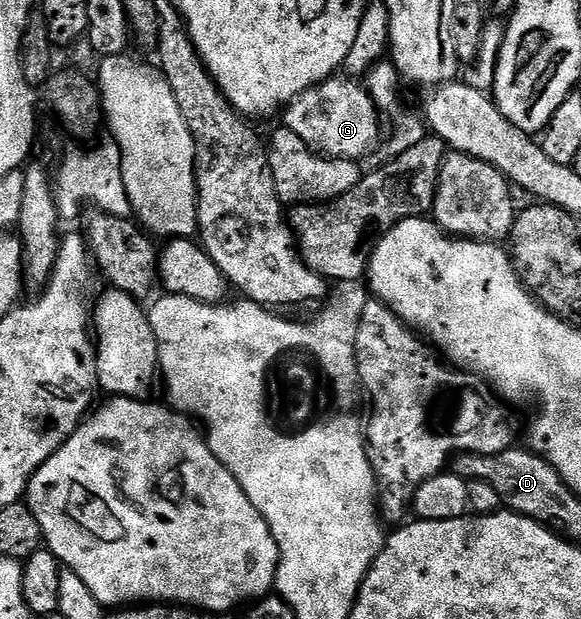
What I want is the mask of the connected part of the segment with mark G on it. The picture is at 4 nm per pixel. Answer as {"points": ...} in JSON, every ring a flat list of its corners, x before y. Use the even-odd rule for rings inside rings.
{"points":[[356,78,323,80,283,109,283,123,321,156,363,161,363,156,380,140,382,115,367,87]]}

